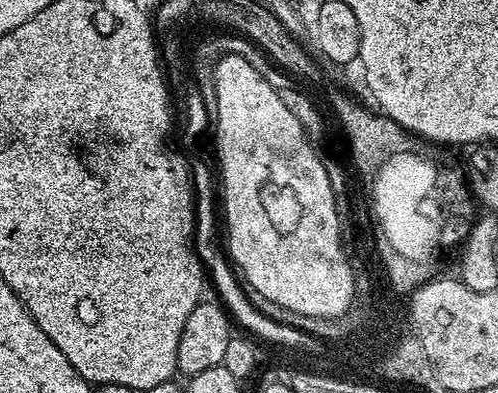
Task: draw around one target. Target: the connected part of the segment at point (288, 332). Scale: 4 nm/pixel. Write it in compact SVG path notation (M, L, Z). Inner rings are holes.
M192 155L189 157L188 163L195 192L195 252L203 265L203 269L207 272L209 281L211 278L216 292L220 296L218 297L219 301L237 325L239 323L244 329L272 344L287 344L288 349L296 350L298 340L302 340L302 336L298 336L301 330L293 328L290 325L282 325L280 321L265 315L257 307L254 300L249 296L249 293L247 291L246 293L244 292L245 287L241 284L221 244L219 235L218 238L216 236L216 216L214 214L214 196L216 200L216 190L215 187L214 190L212 188L212 174L209 166L202 159Z

